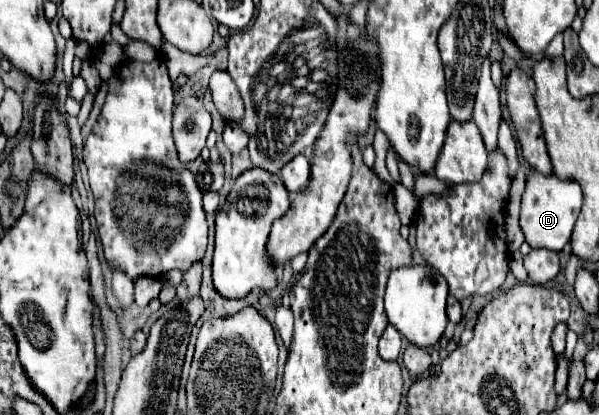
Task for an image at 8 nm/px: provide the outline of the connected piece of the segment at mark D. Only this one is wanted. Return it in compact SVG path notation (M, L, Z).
M531 170L527 176L527 186L521 198L521 230L531 248L547 248L559 252L571 238L575 220L581 210L581 186L577 180L561 180L555 174L537 174Z

